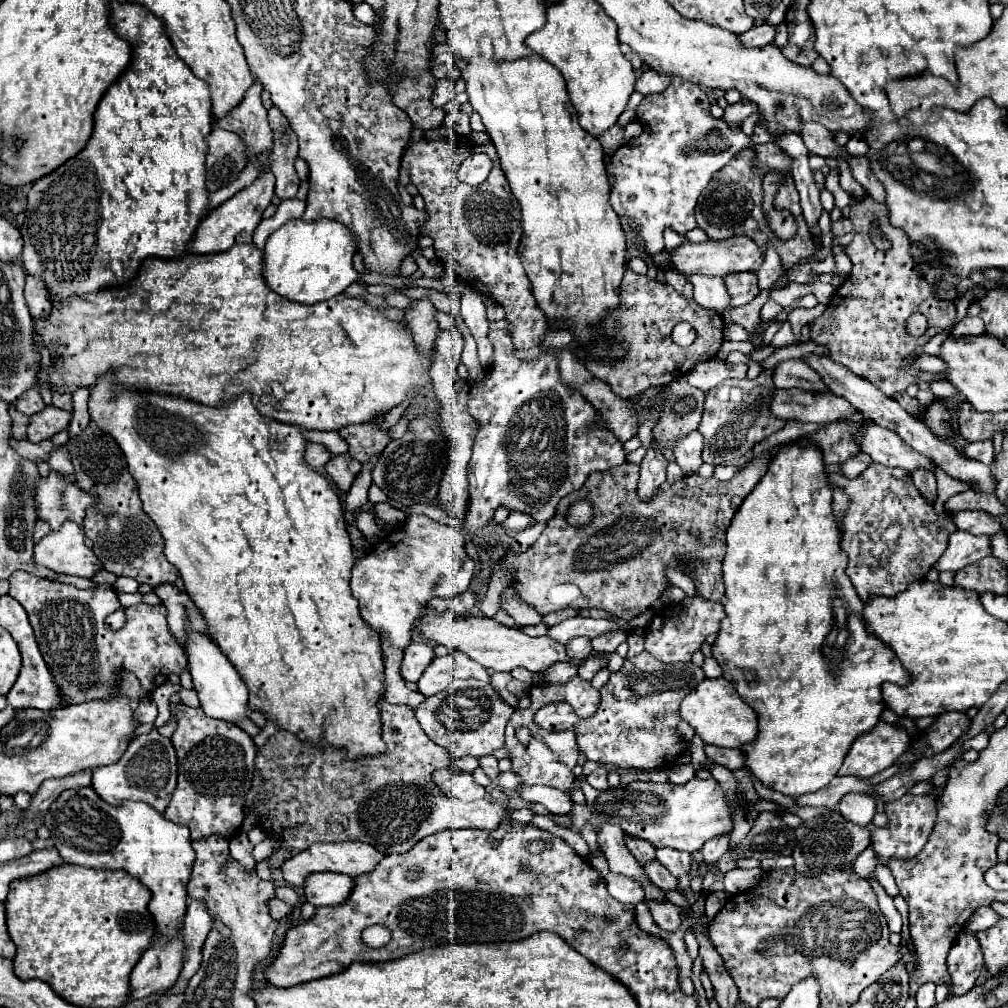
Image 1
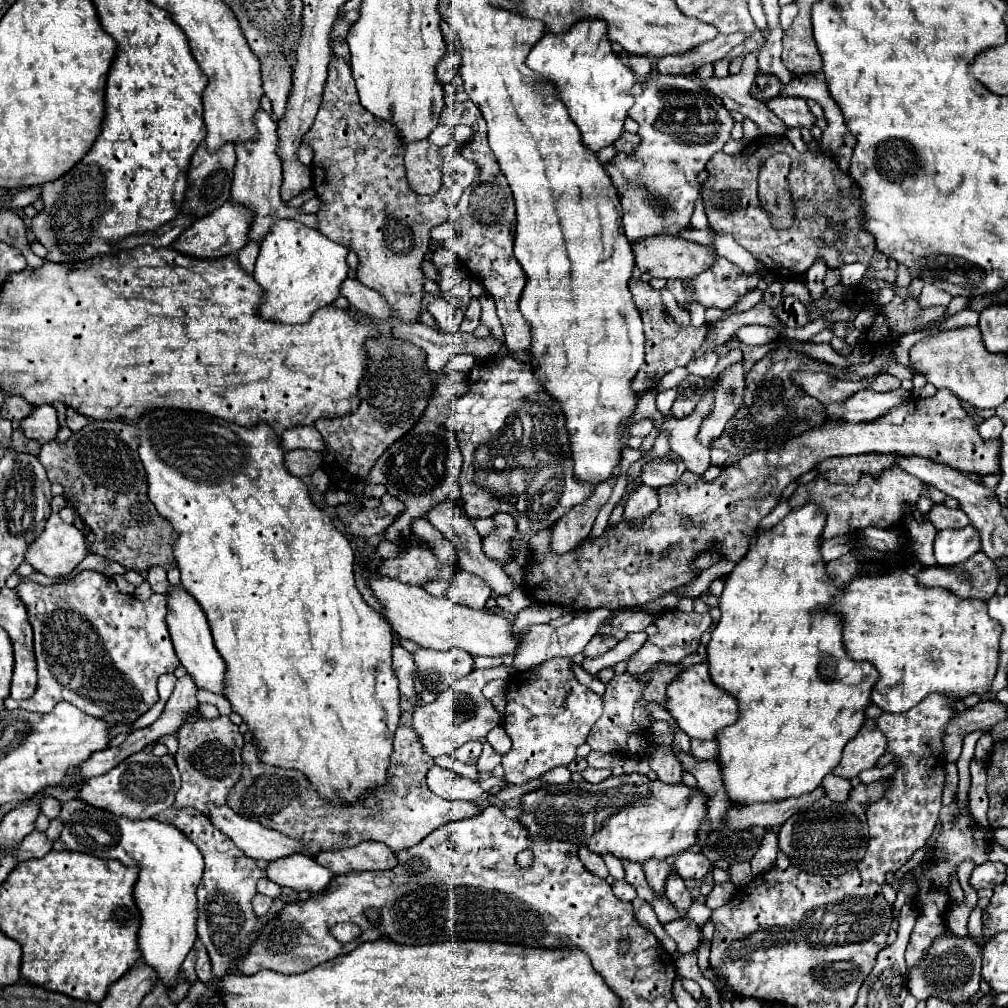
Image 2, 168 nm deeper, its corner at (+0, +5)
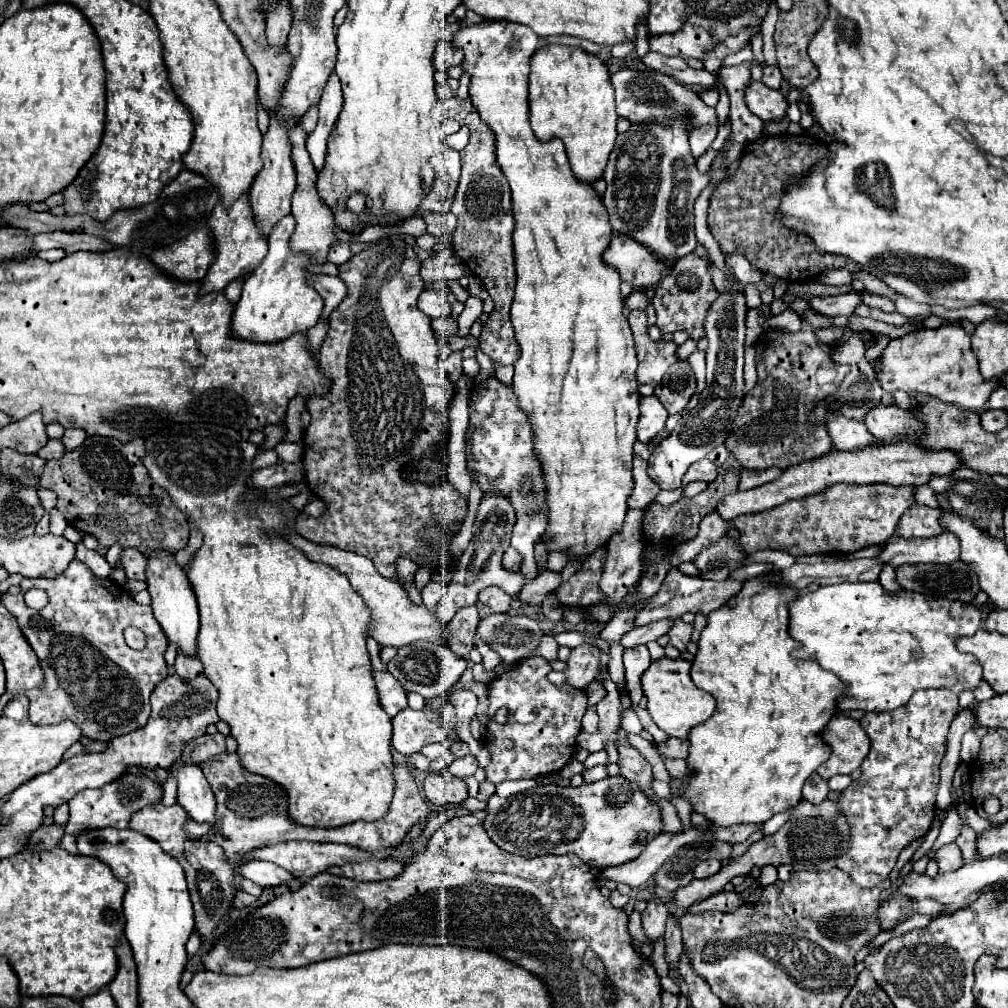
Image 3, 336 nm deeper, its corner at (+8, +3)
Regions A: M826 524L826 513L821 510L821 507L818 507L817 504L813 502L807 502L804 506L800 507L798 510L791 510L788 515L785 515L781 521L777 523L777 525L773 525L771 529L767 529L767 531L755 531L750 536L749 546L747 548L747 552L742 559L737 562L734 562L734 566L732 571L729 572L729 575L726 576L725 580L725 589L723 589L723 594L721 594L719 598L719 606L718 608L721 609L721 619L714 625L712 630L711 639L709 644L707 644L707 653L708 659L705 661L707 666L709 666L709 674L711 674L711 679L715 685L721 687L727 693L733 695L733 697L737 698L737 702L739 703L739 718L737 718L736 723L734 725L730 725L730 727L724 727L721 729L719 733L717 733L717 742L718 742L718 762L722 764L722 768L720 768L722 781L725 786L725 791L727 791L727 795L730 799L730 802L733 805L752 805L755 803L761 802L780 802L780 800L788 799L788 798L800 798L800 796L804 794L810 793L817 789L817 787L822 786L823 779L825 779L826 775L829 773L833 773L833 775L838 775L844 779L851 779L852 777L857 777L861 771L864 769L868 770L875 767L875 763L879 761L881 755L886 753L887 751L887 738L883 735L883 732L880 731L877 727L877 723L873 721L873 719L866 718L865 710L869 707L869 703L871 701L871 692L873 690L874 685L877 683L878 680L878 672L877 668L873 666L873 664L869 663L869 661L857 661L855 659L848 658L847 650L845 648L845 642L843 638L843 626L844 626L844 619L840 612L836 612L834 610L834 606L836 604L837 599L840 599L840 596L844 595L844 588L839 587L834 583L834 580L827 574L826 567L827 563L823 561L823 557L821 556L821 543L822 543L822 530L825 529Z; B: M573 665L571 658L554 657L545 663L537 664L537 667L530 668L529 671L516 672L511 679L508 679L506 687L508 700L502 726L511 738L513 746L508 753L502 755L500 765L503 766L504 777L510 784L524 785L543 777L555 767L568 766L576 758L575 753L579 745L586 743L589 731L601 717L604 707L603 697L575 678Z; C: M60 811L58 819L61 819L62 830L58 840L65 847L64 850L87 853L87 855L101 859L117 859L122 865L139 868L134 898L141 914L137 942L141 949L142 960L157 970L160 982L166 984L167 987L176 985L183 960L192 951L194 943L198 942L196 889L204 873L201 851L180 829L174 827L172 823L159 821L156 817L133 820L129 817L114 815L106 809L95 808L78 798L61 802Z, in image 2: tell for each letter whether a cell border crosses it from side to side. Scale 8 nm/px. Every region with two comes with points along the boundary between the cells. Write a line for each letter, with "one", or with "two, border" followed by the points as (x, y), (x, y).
A: two, border (865, 717), (864, 723), (844, 745), (841, 758), (832, 771)
B: one
C: one

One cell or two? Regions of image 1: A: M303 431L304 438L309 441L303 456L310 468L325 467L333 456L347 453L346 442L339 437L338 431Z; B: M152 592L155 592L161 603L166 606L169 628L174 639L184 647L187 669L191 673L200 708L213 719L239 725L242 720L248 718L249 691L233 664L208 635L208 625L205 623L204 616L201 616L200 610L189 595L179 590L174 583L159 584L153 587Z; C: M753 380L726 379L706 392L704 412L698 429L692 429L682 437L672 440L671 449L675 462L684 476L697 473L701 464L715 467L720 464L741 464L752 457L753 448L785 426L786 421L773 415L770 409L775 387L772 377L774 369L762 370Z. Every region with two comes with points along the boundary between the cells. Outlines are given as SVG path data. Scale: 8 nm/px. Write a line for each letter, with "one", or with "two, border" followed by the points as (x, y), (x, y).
A: two, border (309, 442), (319, 443), (332, 456)
B: two, border (207, 634), (196, 631), (190, 632), (183, 646)
C: two, border (698, 428), (703, 439), (701, 458), (704, 462)

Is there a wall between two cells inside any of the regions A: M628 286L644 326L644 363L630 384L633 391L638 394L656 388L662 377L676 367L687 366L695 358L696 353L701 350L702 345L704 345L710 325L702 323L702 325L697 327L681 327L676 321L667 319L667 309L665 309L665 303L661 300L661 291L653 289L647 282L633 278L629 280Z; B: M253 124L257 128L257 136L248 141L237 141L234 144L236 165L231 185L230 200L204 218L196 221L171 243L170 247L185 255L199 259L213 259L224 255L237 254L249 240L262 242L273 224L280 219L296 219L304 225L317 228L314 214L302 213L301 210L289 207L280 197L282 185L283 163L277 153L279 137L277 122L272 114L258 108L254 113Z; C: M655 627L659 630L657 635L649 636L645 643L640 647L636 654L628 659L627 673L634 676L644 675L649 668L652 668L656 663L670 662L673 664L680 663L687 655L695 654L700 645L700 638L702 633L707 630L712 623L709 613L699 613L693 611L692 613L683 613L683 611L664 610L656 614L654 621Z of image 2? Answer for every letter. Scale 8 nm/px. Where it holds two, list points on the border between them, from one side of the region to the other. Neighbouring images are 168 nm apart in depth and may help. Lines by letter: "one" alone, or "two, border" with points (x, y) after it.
A: one
B: two, border (230, 200), (244, 204), (252, 212), (252, 222), (247, 235), (250, 239)
C: one

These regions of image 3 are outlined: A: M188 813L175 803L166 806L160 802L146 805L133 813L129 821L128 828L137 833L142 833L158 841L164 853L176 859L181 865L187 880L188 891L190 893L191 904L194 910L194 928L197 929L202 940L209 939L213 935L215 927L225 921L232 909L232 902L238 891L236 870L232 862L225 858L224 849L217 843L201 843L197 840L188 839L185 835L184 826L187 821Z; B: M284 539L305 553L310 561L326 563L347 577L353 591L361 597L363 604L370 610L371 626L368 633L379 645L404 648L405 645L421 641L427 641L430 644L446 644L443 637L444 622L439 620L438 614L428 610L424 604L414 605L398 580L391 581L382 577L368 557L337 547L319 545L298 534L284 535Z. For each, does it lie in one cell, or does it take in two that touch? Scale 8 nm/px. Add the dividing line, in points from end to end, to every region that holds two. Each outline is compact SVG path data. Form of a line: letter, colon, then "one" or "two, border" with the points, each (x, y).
A: one
B: one

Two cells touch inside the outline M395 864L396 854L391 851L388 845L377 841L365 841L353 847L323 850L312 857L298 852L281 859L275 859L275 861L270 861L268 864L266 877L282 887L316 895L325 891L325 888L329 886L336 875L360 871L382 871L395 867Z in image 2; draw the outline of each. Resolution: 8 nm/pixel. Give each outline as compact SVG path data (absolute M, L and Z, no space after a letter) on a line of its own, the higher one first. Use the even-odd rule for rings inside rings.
M365 841L353 847L327 849L312 856L319 865L336 875L360 871L382 871L395 867L396 854L388 845Z
M298 852L270 861L266 869L266 877L282 887L316 895L325 891L336 876L329 869L319 865L312 857Z

